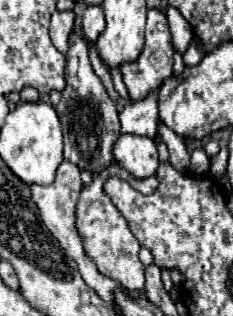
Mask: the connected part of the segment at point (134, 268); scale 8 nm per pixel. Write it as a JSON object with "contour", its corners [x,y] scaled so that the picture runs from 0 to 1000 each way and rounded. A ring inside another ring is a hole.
{"contour":[[[511,519],[468,525],[459,538],[442,538],[425,557],[399,563],[391,589],[373,589],[373,595],[348,601],[339,639],[330,639],[330,728],[339,728],[339,747],[356,753],[365,797],[408,823],[408,835],[416,835],[416,848],[425,848],[433,867],[494,880],[545,918],[614,918],[614,899],[622,899],[622,842],[597,829],[597,810],[588,810],[605,772],[562,741],[562,728],[554,728],[545,696],[528,690],[528,677],[494,658],[494,646],[476,639],[476,627],[442,601],[451,570],[476,563],[476,557],[502,557],[519,570],[588,582],[579,595],[605,614],[657,614],[665,595],[674,595],[674,582],[682,582],[665,557],[597,570],[597,563],[562,557],[554,544],[536,544]]]}

